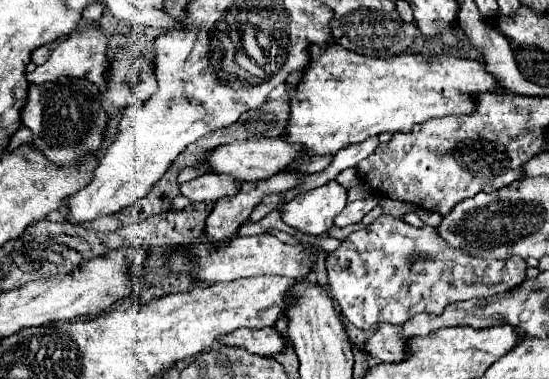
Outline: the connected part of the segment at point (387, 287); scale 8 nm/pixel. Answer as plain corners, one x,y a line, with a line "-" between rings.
379,216
371,226
353,232
343,240
343,244
327,256
329,292
339,302
341,314
361,330
375,330
377,324
403,324
409,316
417,312
441,314
447,304
471,298
491,298
503,294
525,280
527,262
521,258
509,260
481,260
469,258
461,250
445,246
433,226
415,228
403,220
391,216

